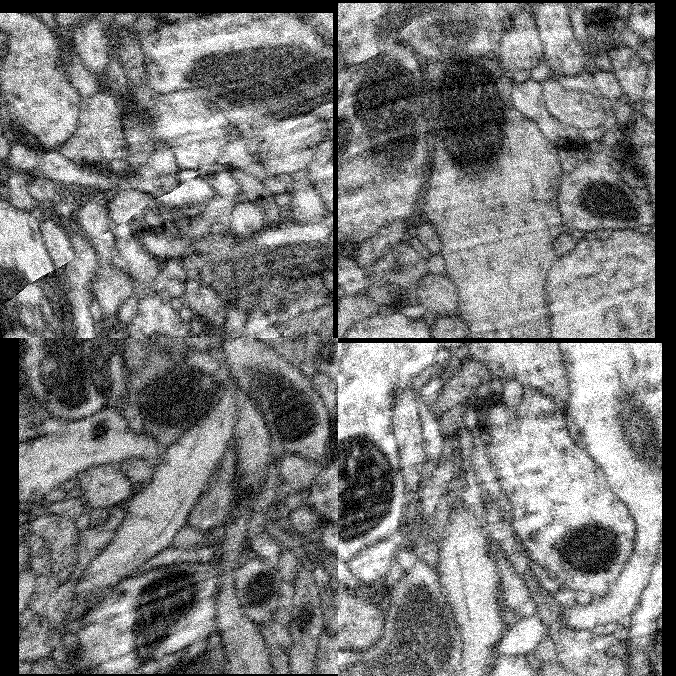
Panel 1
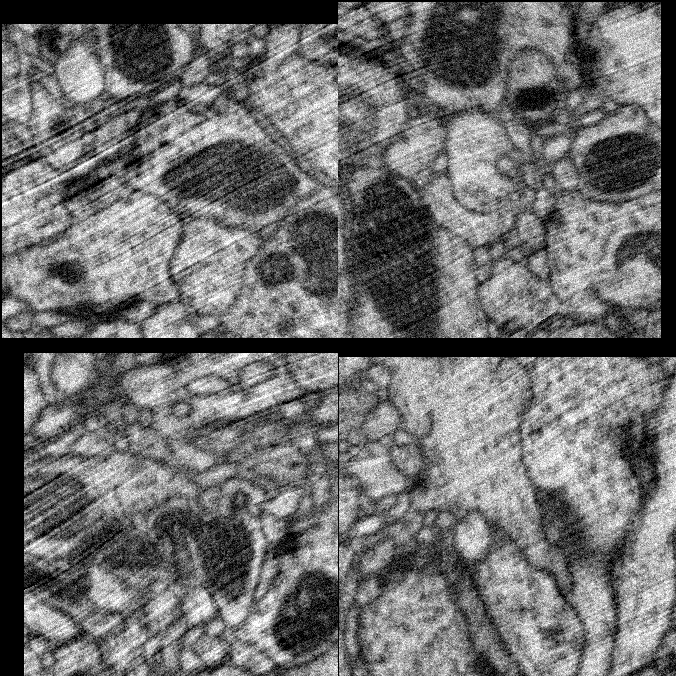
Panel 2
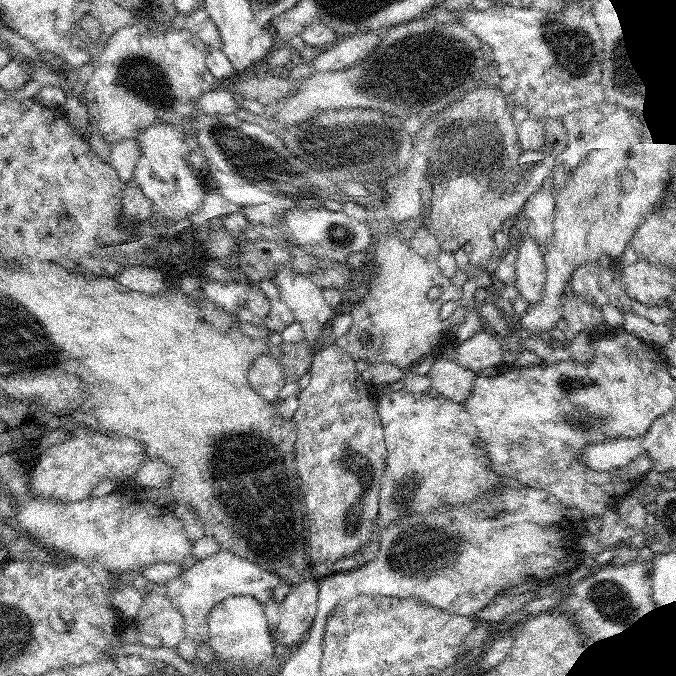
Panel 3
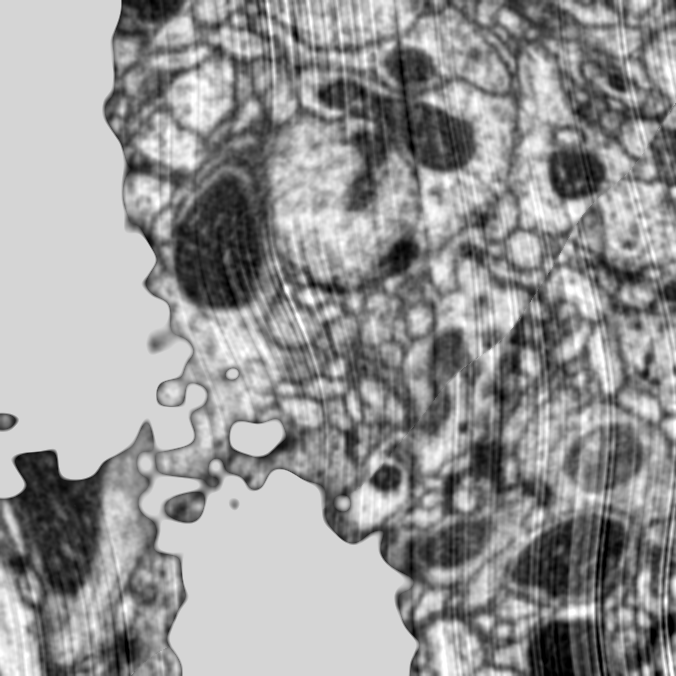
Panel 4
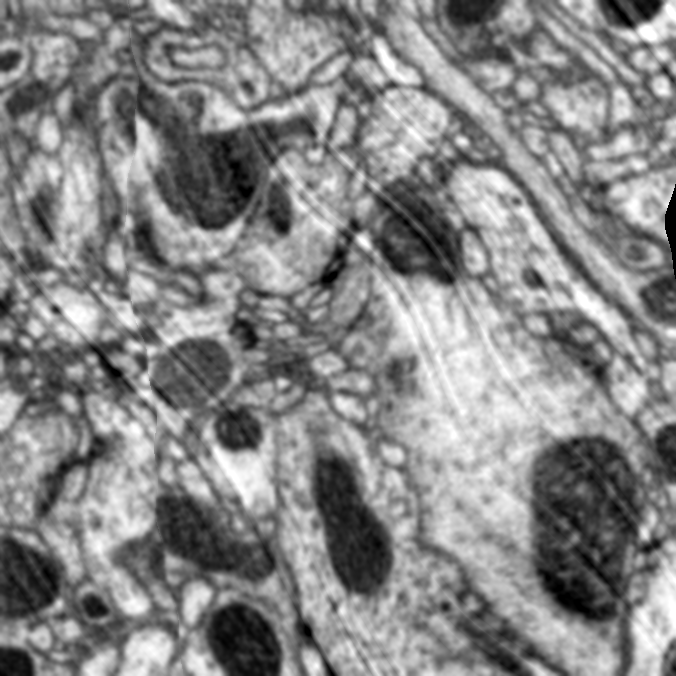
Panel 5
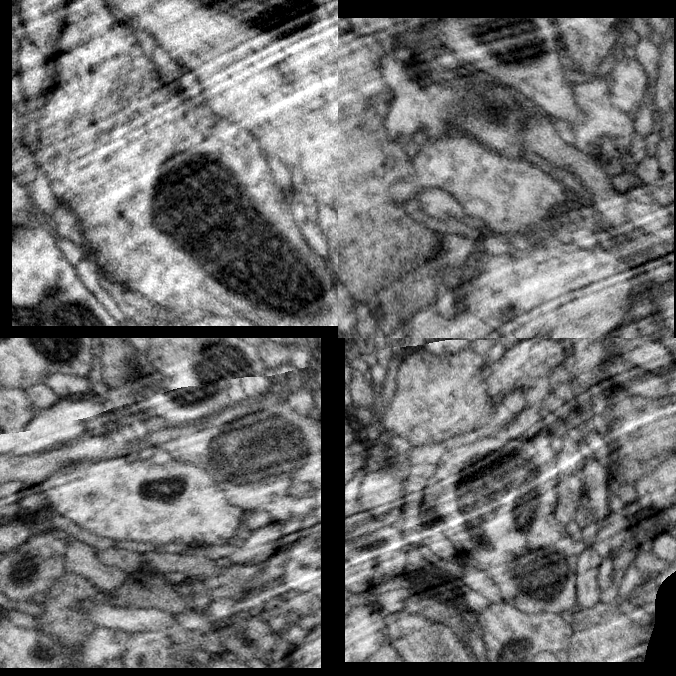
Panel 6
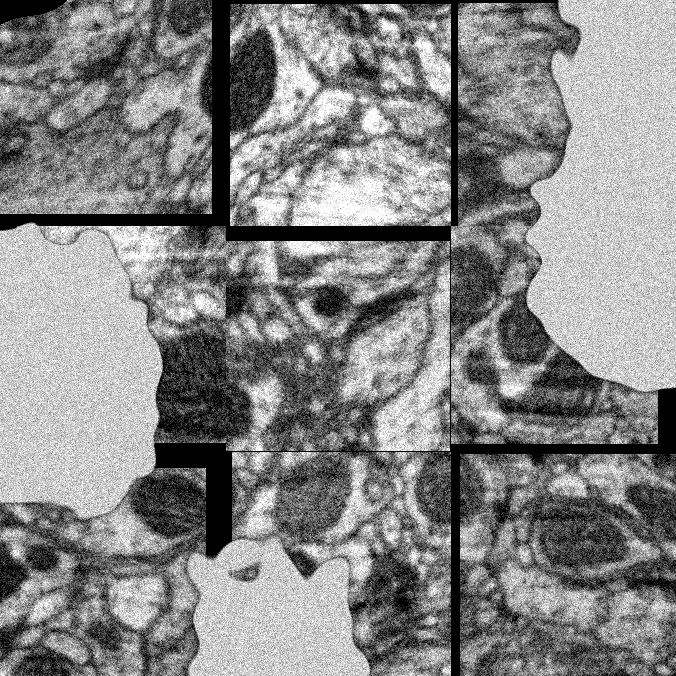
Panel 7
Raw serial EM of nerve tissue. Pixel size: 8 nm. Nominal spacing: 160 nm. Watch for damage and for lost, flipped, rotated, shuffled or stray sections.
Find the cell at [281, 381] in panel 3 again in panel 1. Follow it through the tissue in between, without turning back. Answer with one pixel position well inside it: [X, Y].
[437, 292]

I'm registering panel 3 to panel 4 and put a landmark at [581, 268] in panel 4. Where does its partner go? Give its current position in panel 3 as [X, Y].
[547, 334]

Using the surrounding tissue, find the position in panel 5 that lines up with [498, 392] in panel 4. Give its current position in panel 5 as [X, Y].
[118, 390]

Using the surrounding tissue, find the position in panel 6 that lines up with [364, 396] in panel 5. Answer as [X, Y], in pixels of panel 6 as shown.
[329, 246]

